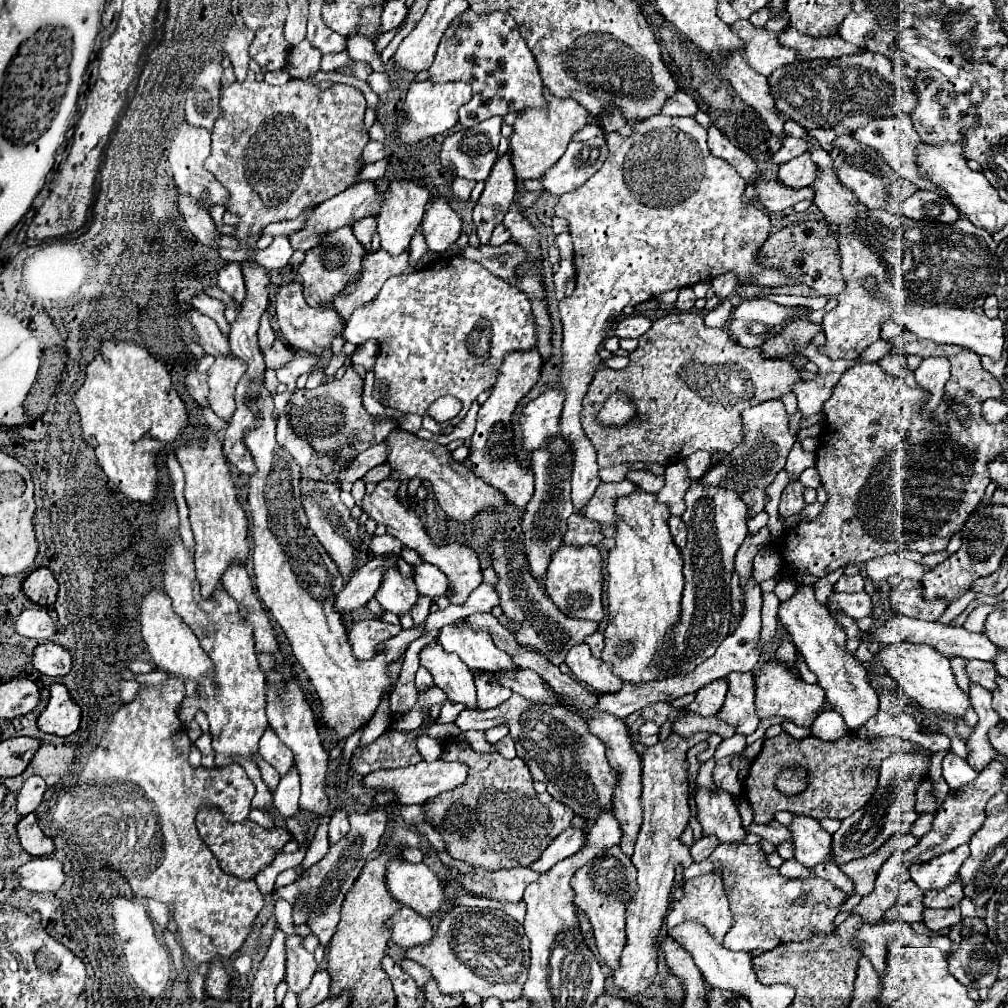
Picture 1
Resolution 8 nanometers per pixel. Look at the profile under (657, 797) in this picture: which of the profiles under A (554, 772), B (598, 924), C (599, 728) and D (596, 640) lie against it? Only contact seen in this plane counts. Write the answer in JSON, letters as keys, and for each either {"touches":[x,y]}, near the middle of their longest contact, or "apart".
{"A":"apart","B":{"touches":[627,912]},"C":{"touches":[641,805]},"D":"apart"}

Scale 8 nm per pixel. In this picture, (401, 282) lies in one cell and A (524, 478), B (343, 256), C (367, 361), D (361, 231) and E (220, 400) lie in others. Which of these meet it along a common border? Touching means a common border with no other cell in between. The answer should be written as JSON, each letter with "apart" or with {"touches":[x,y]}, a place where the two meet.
{"A":{"touches":[505,358]},"B":"apart","C":{"touches":[378,349]},"D":"apart","E":"apart"}

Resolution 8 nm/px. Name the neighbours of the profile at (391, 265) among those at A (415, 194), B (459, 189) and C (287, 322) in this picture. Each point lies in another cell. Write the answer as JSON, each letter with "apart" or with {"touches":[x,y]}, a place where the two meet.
{"A":{"touches":[391,254]},"B":"apart","C":{"touches":[339,314]}}

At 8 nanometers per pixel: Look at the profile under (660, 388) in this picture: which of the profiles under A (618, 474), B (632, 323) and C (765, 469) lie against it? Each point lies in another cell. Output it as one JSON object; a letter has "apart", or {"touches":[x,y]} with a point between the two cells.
{"A":{"touches":[616,464]},"B":{"touches":[646,331]},"C":{"touches":[743,421]}}

